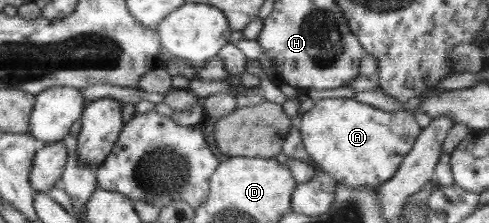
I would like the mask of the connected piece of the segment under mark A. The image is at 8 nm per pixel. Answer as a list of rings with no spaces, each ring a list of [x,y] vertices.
[[[327,98],[317,102],[312,110],[302,115],[299,124],[303,146],[313,158],[315,167],[329,174],[336,183],[353,190],[377,190],[396,176],[421,130],[423,127],[419,126],[411,111],[402,108],[384,112],[345,98]]]

